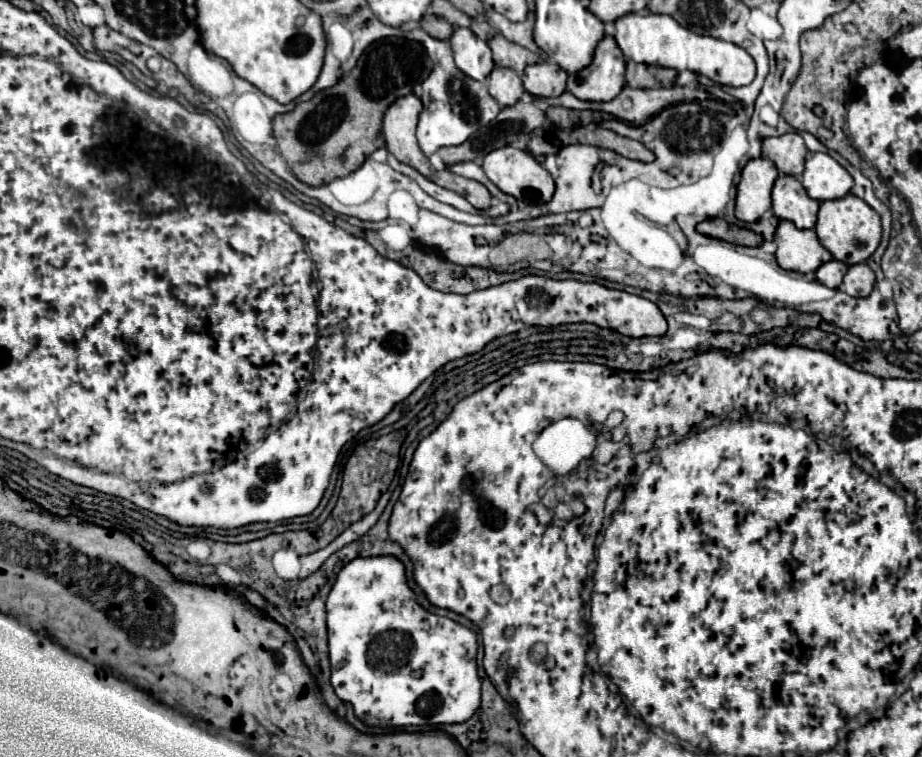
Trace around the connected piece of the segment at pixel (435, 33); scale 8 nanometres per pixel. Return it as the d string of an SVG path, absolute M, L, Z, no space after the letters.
M426 14L422 20L420 20L420 28L430 34L432 38L438 38L438 40L450 40L452 32L454 32L454 26L446 20L442 20L440 16L434 16L434 14Z

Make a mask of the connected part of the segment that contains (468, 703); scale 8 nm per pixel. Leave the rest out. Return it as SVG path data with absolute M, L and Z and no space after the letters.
M370 556L370 558L356 558L350 564L346 564L338 578L336 584L332 586L328 600L326 600L326 610L328 610L328 650L330 650L330 664L332 664L332 686L344 702L350 702L354 708L354 714L368 726L374 726L374 720L378 724L388 724L392 728L400 726L424 726L424 724L460 724L466 722L474 716L474 712L480 708L480 678L476 672L476 654L478 654L478 640L472 630L466 626L432 614L424 610L416 602L414 590L406 584L406 570L404 564L396 556Z

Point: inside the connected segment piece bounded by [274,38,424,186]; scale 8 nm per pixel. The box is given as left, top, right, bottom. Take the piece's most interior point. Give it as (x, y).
(326, 138)

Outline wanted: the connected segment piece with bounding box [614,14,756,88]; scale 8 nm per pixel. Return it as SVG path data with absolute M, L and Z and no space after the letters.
M624 14L616 22L616 42L624 56L634 62L674 68L674 70L692 70L700 76L710 78L722 86L748 86L756 78L754 58L740 46L716 40L712 36L698 36L682 28L672 16L666 14Z

